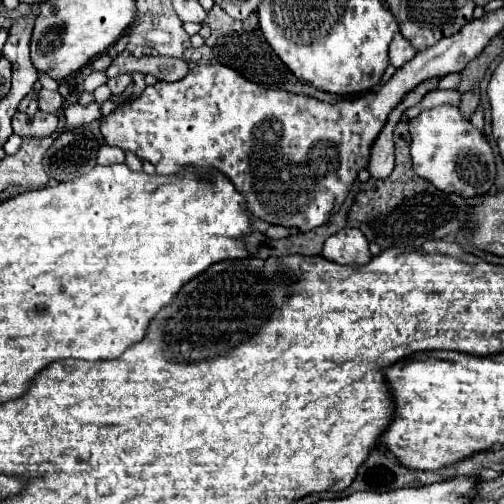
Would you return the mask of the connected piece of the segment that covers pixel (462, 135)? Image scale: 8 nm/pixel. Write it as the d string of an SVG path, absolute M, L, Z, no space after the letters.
M443 104L423 110L417 118L409 120L411 130L411 158L415 174L429 180L443 192L455 192L463 198L483 196L495 184L495 156L489 140L477 130L467 118L461 116L459 108Z

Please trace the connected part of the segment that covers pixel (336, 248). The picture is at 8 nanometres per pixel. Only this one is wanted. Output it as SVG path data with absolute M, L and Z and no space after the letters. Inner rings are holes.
M343 228L331 238L327 238L323 246L323 258L337 264L363 266L371 260L369 242L359 228Z

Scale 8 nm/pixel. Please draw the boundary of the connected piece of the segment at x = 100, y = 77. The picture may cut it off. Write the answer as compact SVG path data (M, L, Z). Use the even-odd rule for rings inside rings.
M91 72L87 78L85 78L85 90L89 90L89 92L93 92L95 88L99 88L101 84L105 84L107 82L107 74L105 72Z

